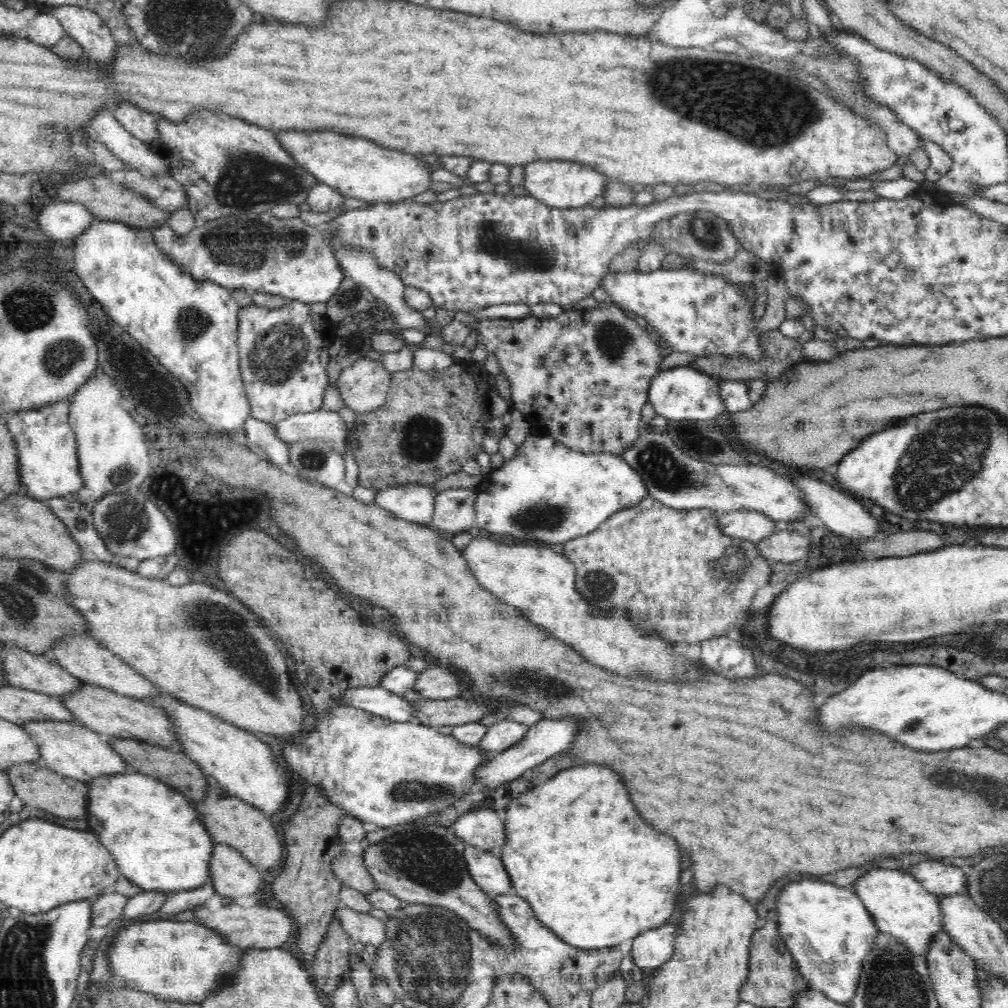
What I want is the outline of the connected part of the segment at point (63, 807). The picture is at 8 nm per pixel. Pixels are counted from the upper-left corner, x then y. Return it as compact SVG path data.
M24 762L10 766L6 773L10 780L10 785L14 788L16 796L24 804L34 804L37 808L48 810L60 818L86 818L88 807L88 786L84 782L54 773L39 762Z

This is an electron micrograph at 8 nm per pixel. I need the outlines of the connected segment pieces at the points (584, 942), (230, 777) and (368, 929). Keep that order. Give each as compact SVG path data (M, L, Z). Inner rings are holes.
M580 766L580 768L568 768L562 770L554 778L550 778L548 782L540 784L526 792L521 793L517 798L513 798L505 808L506 820L504 820L504 829L506 842L498 855L503 859L503 865L509 874L510 883L514 894L518 895L528 902L534 911L534 916L538 920L554 931L566 944L575 946L579 949L606 949L613 946L621 945L624 941L632 941L641 932L645 930L658 928L660 925L668 923L668 919L674 910L676 910L676 900L682 892L680 888L680 850L676 846L676 842L662 834L656 832L652 826L646 826L646 822L638 816L638 812L634 810L634 804L624 788L624 784L620 782L620 778L604 768L604 766Z
M160 693L152 702L152 706L159 708L170 717L174 723L177 740L179 740L181 751L184 752L196 765L203 770L204 776L212 776L231 796L236 796L263 811L270 819L272 815L280 810L288 802L289 786L285 770L279 766L278 759L272 754L268 745L260 741L260 737L250 731L240 729L226 720L212 715L212 713L190 706L178 700L174 695L164 696Z
M339 905L333 914L341 924L343 931L350 935L352 941L378 948L387 940L385 923L368 913L358 912L344 905Z

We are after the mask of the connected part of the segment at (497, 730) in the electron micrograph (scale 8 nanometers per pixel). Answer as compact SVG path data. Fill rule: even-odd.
M509 719L495 722L487 728L485 736L478 743L478 748L489 755L510 749L524 738L529 728L526 724Z

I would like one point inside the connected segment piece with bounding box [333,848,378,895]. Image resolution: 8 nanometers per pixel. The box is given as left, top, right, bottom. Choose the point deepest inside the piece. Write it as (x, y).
(350, 869)

